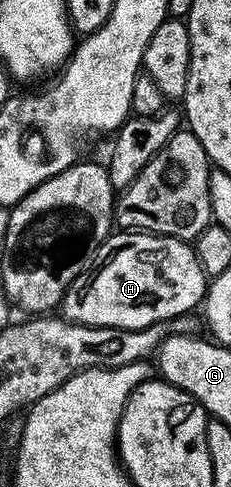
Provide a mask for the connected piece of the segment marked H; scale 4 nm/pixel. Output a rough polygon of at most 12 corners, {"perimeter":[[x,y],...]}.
{"perimeter":[[114,231],[66,289],[77,325],[143,329],[193,314],[191,242]]}

